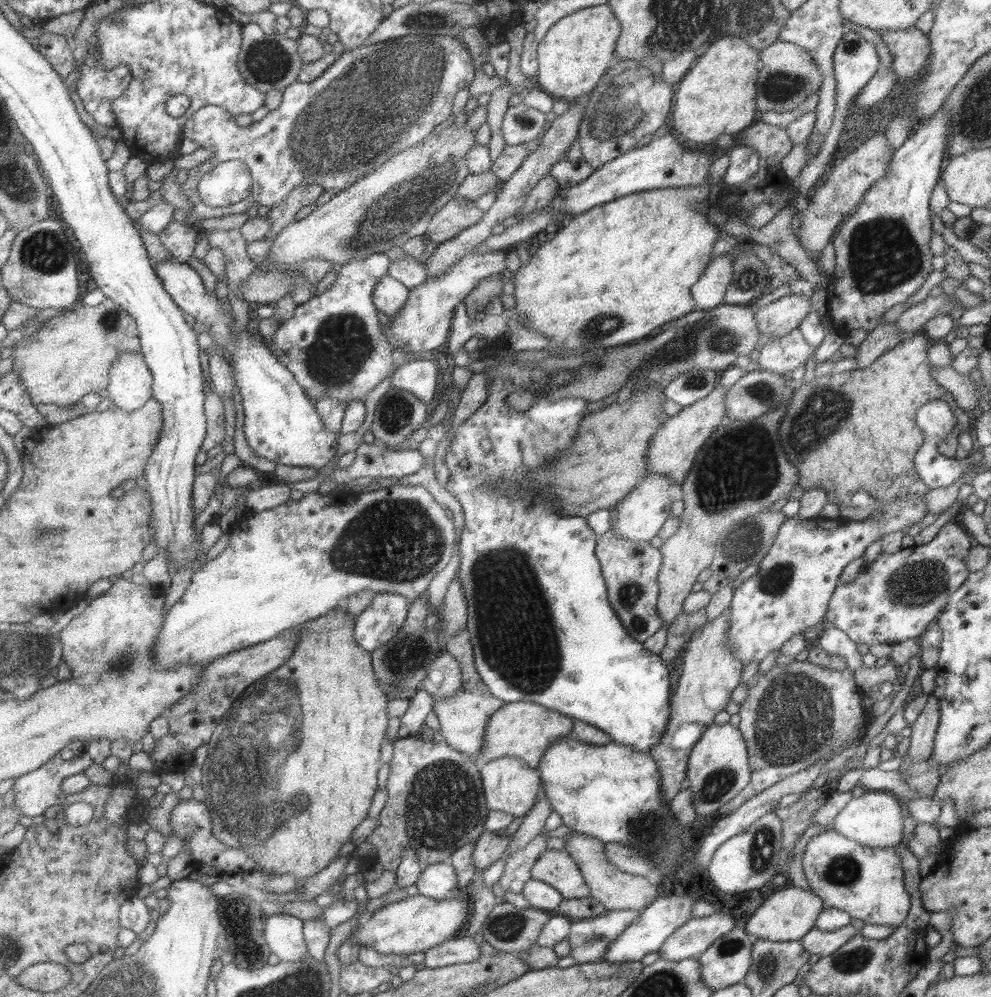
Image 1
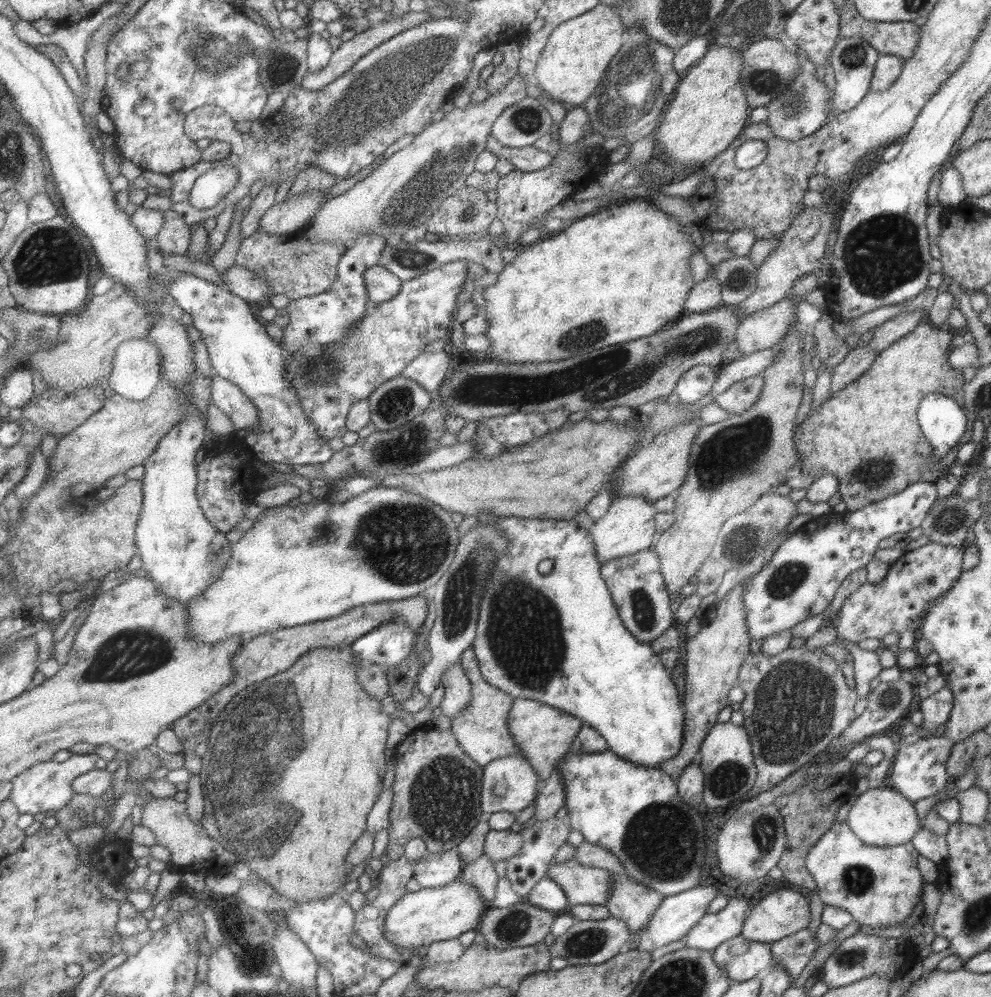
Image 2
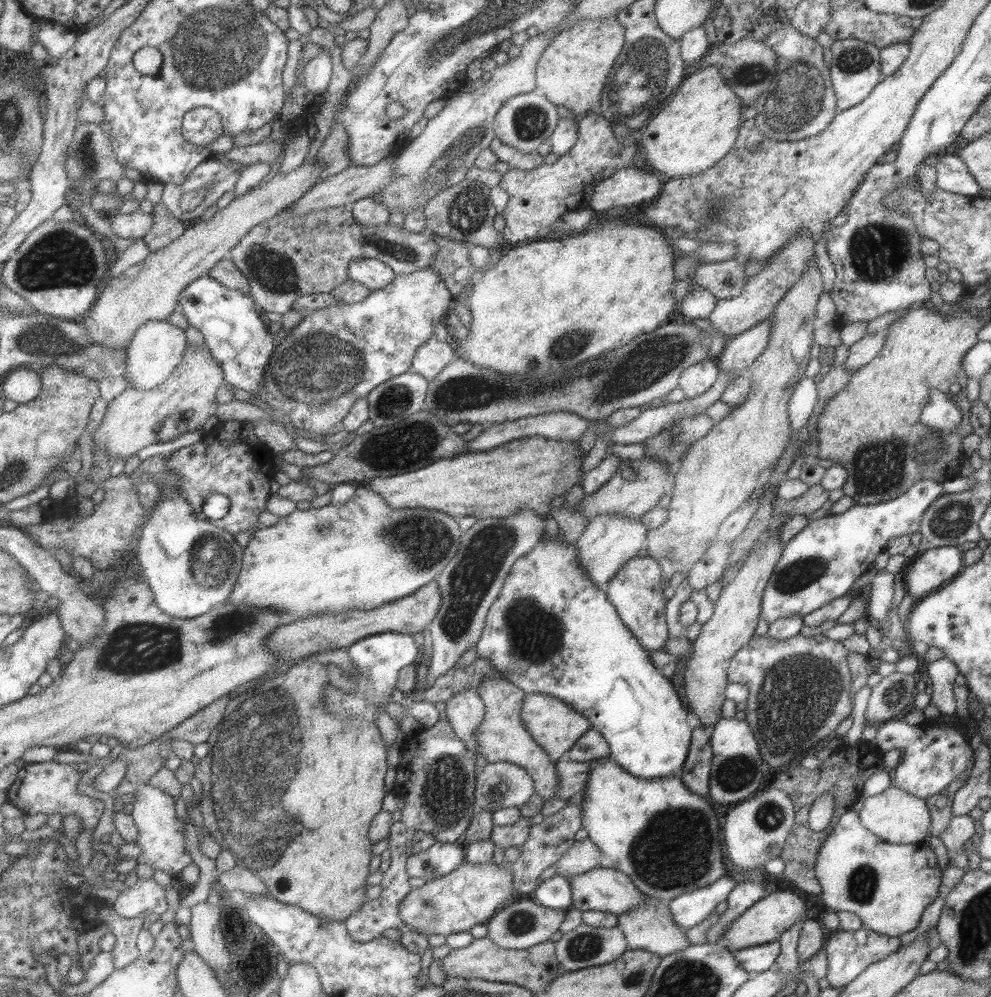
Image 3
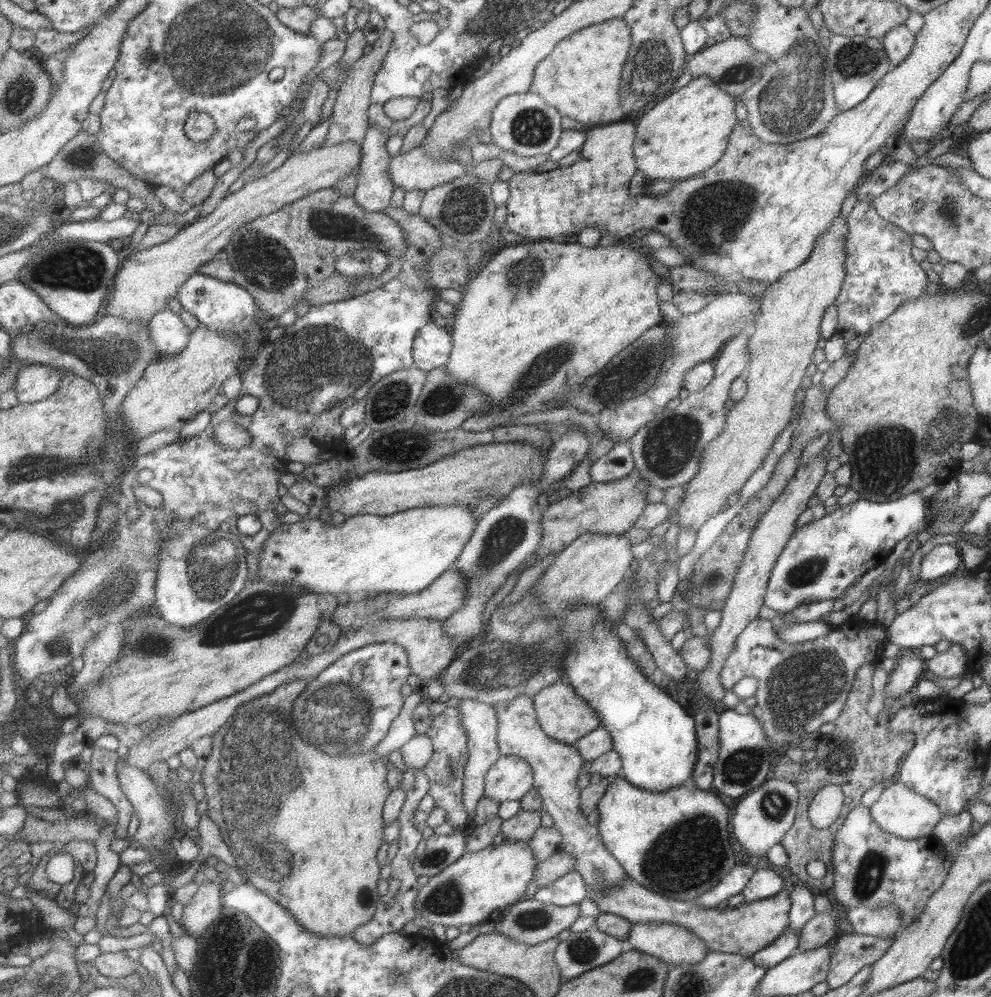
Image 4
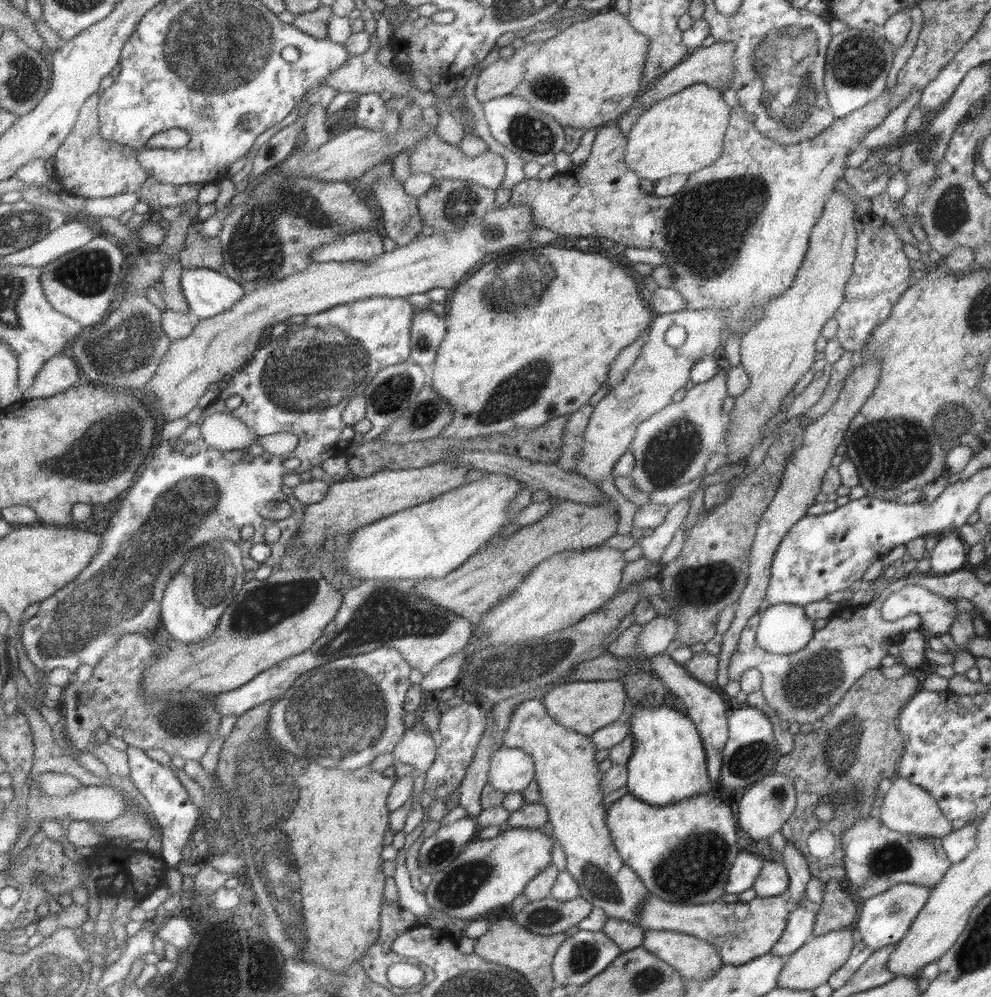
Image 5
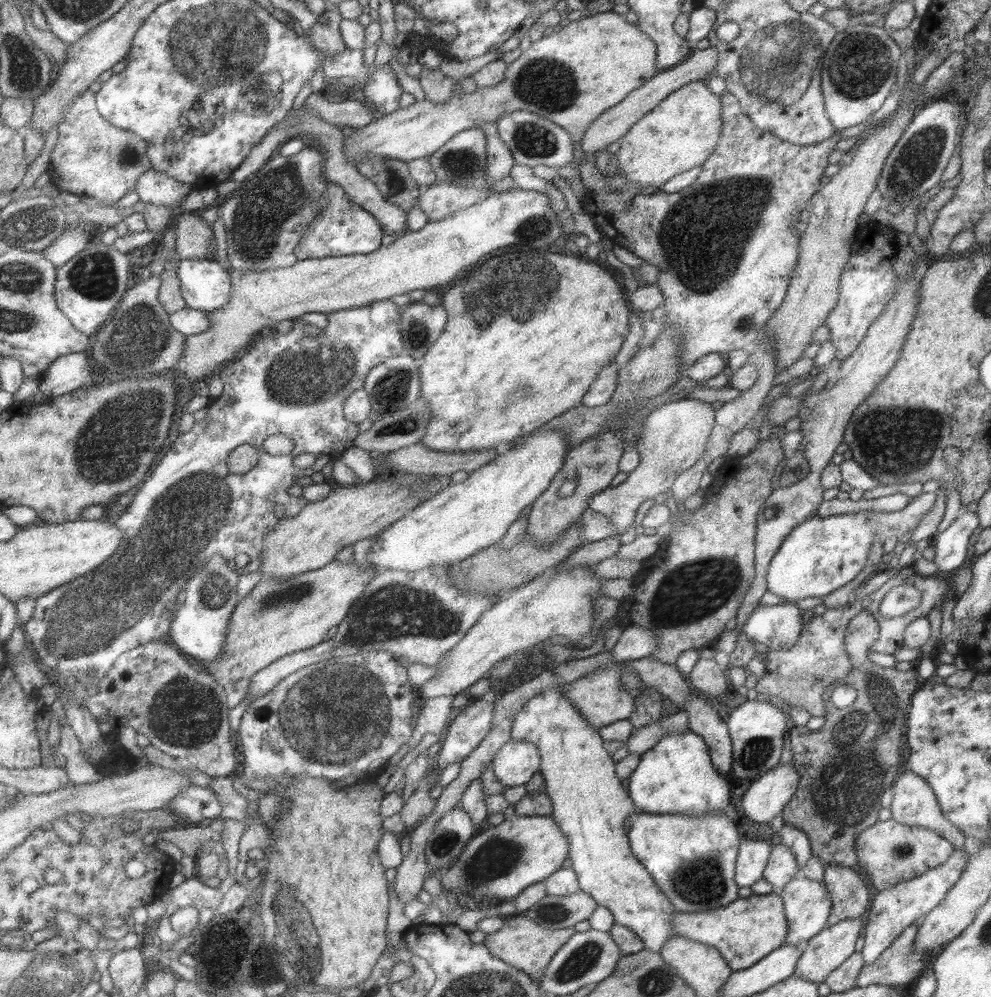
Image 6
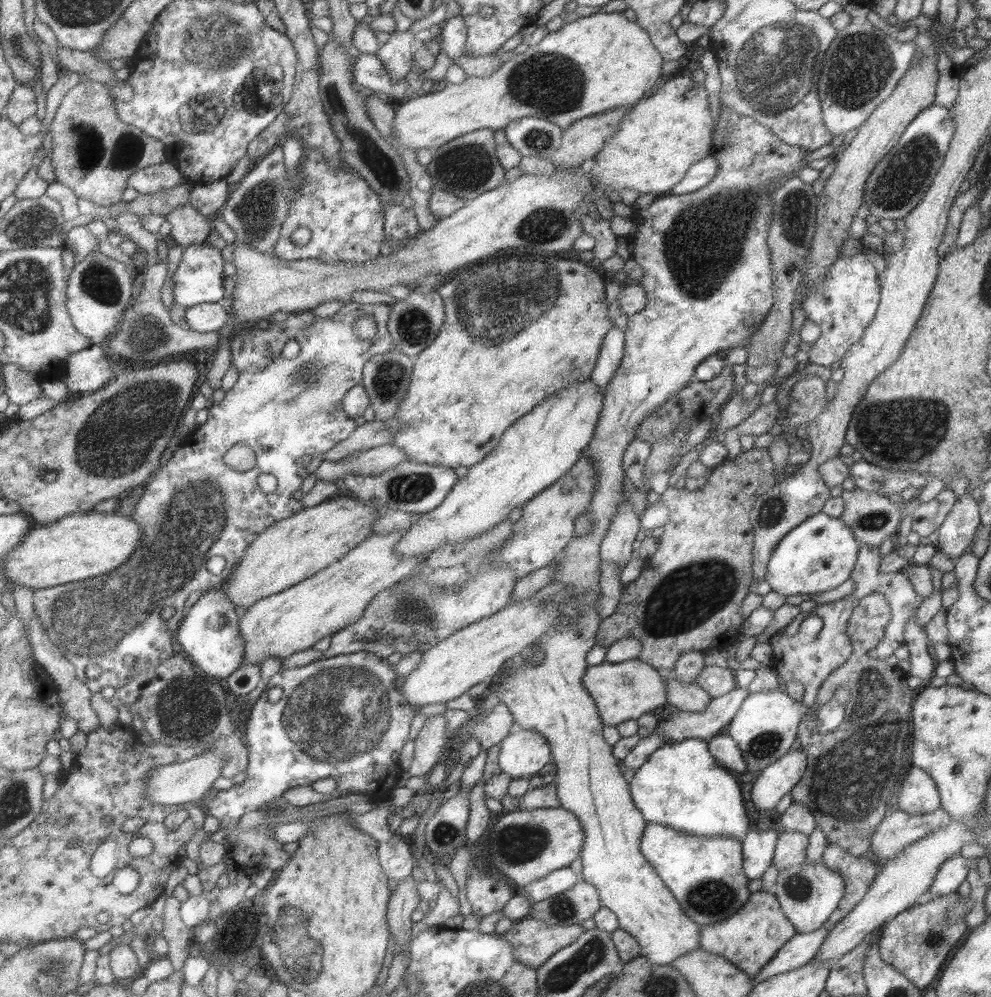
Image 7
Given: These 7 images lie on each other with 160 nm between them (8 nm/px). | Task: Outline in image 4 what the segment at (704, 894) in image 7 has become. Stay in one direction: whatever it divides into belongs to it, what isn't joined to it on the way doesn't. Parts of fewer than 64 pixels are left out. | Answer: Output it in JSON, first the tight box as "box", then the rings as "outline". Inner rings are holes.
{"box":[595,775,735,902],"outline":[[[617,775],[607,783],[595,807],[598,814],[597,828],[603,846],[617,860],[630,880],[655,892],[655,895],[693,902],[697,896],[716,886],[735,866],[733,838],[727,818],[729,808],[721,802],[721,796],[712,790],[704,791],[688,783],[661,792],[651,792],[633,786],[621,775]]]}

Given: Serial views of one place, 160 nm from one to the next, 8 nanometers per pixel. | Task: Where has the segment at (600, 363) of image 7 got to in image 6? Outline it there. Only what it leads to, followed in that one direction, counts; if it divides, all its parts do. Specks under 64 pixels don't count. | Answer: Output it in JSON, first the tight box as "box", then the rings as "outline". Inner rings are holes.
{"box":[582,358,619,408],"outline":[[[612,358],[604,366],[589,386],[589,390],[582,397],[582,404],[587,408],[595,408],[609,403],[617,385],[617,371],[619,366],[614,365]]]}

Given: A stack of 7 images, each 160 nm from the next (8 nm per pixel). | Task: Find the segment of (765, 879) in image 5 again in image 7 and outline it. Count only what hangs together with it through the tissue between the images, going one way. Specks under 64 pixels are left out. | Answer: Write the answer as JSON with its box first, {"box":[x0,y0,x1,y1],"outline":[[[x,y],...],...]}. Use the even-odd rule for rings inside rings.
{"box":[772,830,808,873],"outline":[[[779,830],[774,846],[772,863],[778,873],[789,866],[797,866],[806,860],[808,837],[794,830]]]}

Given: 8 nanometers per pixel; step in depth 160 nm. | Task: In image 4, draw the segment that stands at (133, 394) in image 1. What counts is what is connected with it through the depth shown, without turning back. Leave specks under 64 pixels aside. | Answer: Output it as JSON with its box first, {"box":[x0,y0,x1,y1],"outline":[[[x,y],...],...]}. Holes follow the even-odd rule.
{"box":[150,309,192,360],"outline":[[[170,309],[159,311],[150,325],[150,340],[154,341],[159,360],[166,355],[178,355],[189,346],[192,330],[182,319],[182,315],[171,312]]]}

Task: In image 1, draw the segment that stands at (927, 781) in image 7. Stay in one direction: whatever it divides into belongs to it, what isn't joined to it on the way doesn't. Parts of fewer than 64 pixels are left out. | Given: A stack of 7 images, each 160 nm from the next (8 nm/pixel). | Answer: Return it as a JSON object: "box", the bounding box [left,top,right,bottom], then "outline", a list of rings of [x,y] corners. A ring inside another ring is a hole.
{"box":[832,791,905,848],"outline":[[[865,791],[850,801],[836,814],[832,820],[832,829],[839,834],[869,848],[895,847],[901,842],[901,831],[905,810],[902,801],[892,793],[881,791]]]}

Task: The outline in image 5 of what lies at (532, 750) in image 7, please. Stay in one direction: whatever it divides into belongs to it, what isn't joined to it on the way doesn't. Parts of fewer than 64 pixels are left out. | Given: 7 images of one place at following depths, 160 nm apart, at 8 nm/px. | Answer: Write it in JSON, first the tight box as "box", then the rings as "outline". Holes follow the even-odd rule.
{"box":[488,747,534,792],"outline":[[[499,747],[491,755],[488,783],[499,792],[522,792],[534,779],[534,762],[520,748]]]}

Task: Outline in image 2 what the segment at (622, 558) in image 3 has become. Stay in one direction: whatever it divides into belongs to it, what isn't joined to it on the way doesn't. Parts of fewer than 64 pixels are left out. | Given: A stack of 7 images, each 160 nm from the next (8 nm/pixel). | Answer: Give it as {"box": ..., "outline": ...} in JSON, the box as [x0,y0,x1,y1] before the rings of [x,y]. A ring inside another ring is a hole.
{"box":[588,495,657,564],"outline":[[[625,495],[612,499],[607,512],[593,522],[588,530],[600,564],[612,558],[632,555],[634,552],[652,546],[657,537],[655,524],[653,524],[653,517],[657,511],[653,503],[639,495]]]}

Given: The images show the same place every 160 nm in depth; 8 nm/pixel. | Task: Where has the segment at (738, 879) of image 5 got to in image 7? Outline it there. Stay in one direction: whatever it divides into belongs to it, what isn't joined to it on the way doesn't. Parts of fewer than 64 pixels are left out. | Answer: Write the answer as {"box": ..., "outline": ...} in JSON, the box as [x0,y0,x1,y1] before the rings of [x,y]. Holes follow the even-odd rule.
{"box":[740,821,778,880],"outline":[[[769,821],[763,828],[754,826],[740,840],[743,875],[748,880],[759,879],[771,865],[778,834],[778,827]]]}

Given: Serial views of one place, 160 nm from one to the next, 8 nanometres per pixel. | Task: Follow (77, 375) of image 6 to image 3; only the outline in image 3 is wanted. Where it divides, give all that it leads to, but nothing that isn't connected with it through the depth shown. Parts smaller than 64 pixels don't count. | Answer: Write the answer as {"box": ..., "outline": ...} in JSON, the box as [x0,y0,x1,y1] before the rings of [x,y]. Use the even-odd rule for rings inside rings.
{"box":[1,368,43,404],"outline":[[[19,368],[5,377],[1,384],[3,396],[10,401],[19,404],[29,403],[35,400],[43,390],[43,378],[41,370]]]}

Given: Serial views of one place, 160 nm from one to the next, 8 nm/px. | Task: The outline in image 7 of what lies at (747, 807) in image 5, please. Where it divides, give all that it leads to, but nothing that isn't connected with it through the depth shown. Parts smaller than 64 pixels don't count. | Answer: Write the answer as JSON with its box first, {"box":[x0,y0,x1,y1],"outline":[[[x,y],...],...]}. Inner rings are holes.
{"box":[750,749,806,816],"outline":[[[798,749],[781,756],[771,764],[759,771],[758,777],[752,781],[750,800],[754,810],[765,812],[770,816],[775,809],[775,804],[790,793],[791,789],[799,782],[805,772],[806,756]]]}

